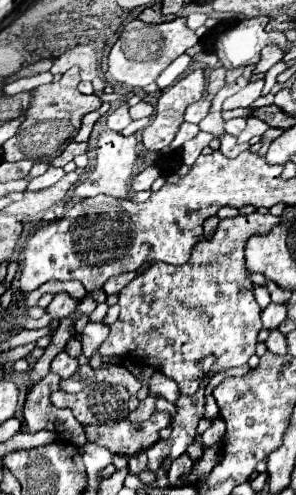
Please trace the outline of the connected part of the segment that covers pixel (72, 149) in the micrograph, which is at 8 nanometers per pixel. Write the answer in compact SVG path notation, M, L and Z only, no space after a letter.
M70 142L68 146L66 146L66 152L62 154L62 156L58 156L58 158L54 158L50 164L52 166L66 166L74 156L78 156L78 154L84 154L86 152L86 142Z

